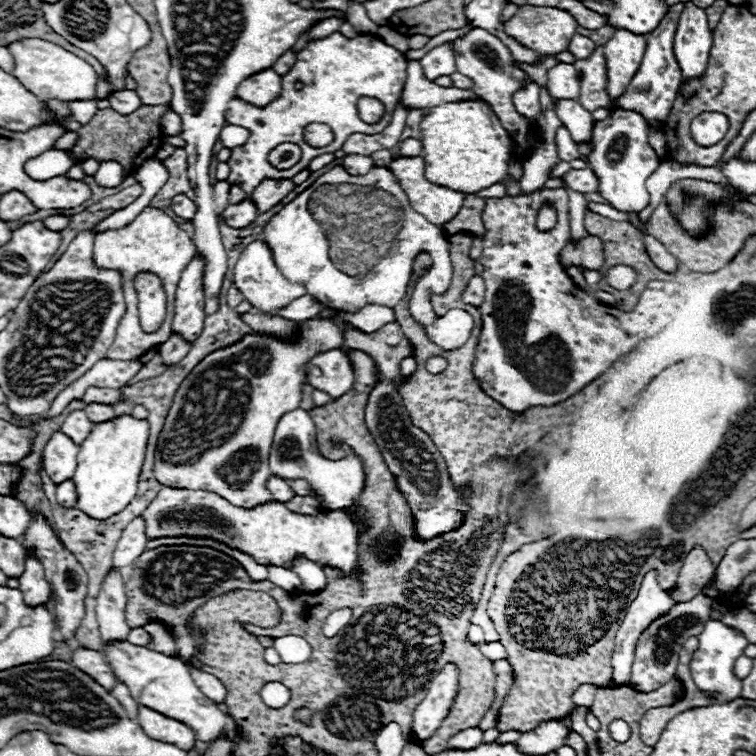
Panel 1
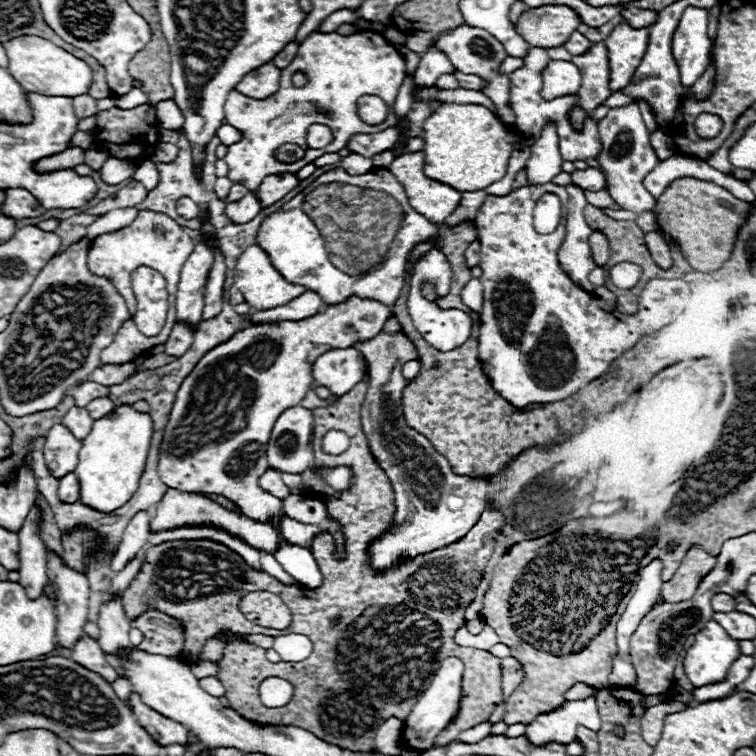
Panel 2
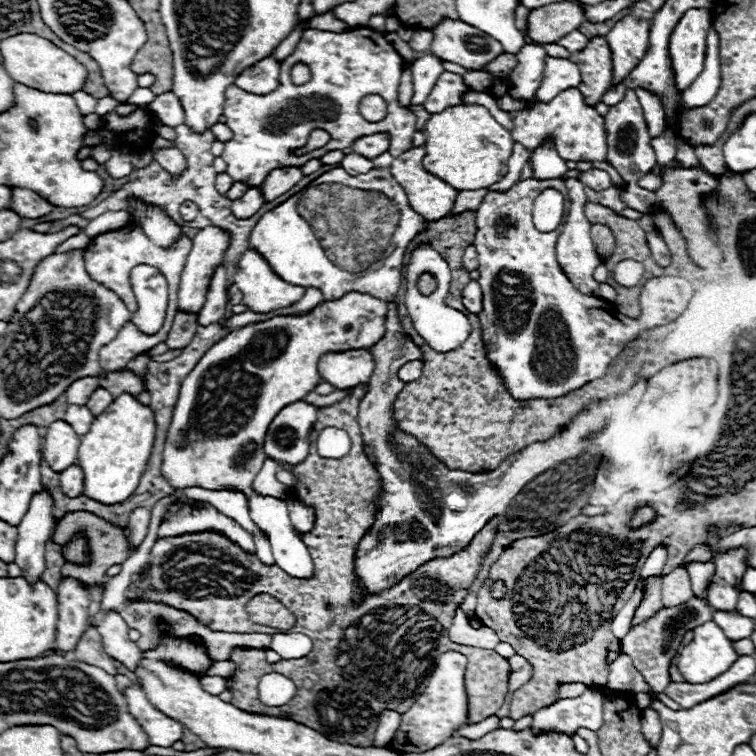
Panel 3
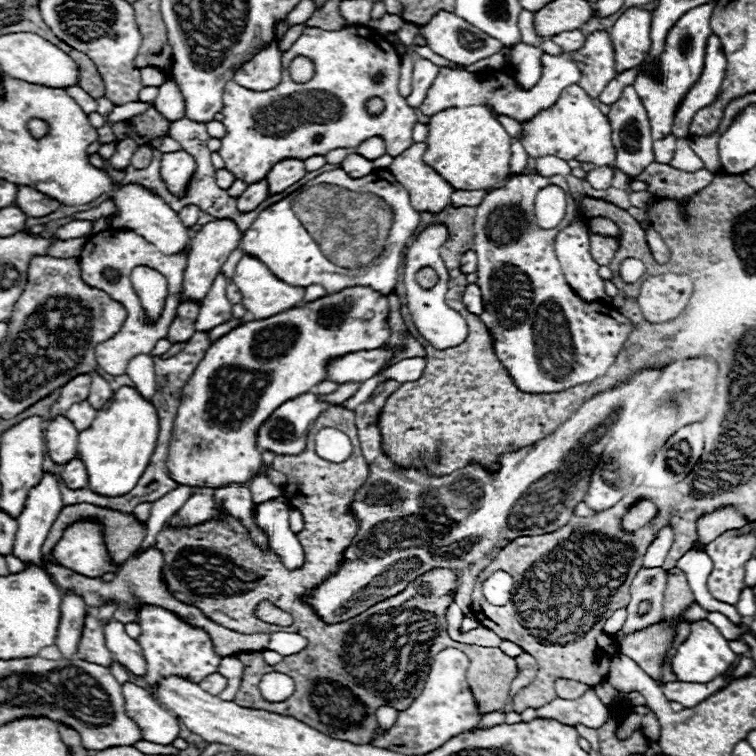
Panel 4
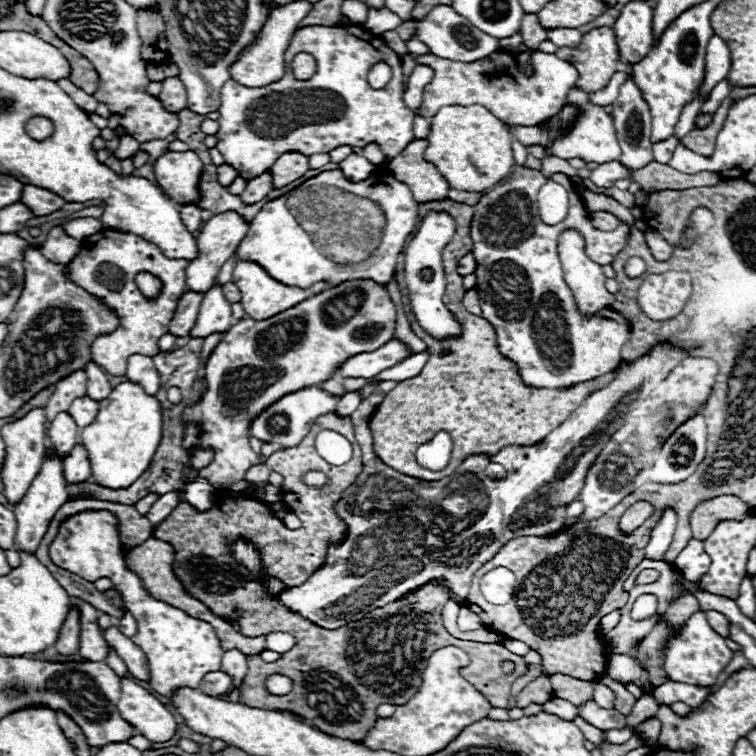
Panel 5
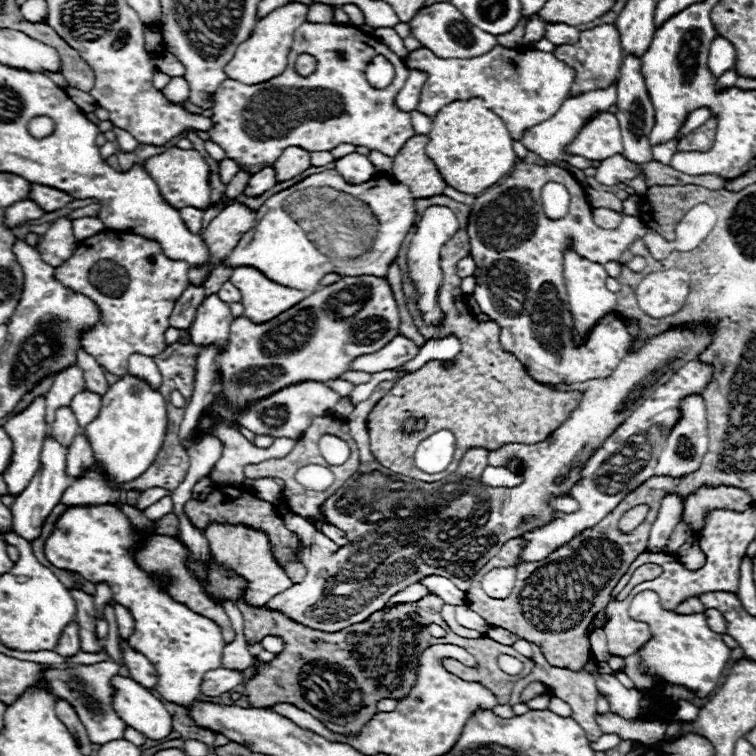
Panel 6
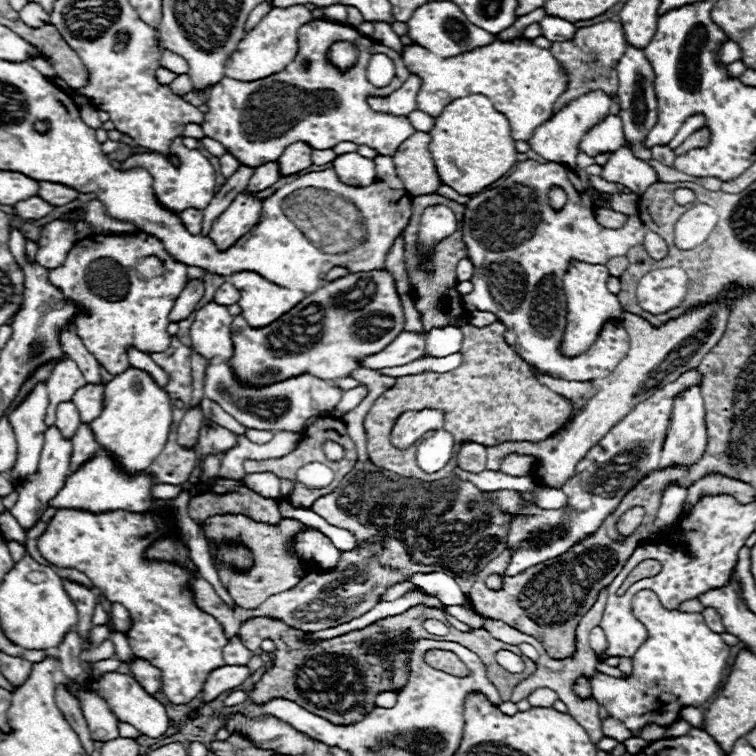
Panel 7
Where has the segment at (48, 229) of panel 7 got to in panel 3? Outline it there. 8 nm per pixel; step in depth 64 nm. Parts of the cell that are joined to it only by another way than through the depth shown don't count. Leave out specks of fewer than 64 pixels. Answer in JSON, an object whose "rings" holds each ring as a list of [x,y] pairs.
{"rings":[[[82,232],[82,234],[72,236],[72,238],[68,238],[66,242],[62,242],[54,252],[56,252],[56,254],[64,254],[64,252],[70,252],[70,250],[82,250],[82,248],[88,246],[88,240],[90,240],[90,238]]]}

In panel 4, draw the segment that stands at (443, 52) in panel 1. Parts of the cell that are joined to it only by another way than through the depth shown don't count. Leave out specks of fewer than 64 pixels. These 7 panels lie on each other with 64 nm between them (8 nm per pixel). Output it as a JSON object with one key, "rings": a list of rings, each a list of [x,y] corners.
{"rings":[[[422,58],[422,60],[418,60],[418,62],[414,64],[412,92],[410,92],[410,96],[406,98],[408,106],[418,108],[418,106],[424,102],[424,98],[426,98],[426,90],[428,90],[430,84],[434,82],[436,74],[438,74],[438,66],[432,64],[432,62],[426,60],[426,58]]]}

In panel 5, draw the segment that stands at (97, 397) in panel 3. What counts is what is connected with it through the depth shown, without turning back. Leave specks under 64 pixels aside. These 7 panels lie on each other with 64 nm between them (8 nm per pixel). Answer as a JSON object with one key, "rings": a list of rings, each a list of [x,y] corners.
{"rings":[[[90,362],[86,364],[86,376],[88,376],[88,396],[92,396],[94,400],[104,400],[110,392],[112,392],[112,386],[106,378],[106,372],[102,372],[102,368],[96,364],[96,362]]]}

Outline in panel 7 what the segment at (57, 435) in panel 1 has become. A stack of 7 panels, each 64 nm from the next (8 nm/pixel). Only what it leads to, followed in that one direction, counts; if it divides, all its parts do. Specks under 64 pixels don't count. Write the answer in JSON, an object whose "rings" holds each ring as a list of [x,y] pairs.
{"rings":[[[62,402],[62,404],[58,406],[56,426],[58,426],[60,432],[64,432],[64,436],[68,436],[68,438],[72,438],[74,432],[78,430],[78,426],[80,426],[80,414],[78,414],[78,408],[76,408],[72,402]]]}

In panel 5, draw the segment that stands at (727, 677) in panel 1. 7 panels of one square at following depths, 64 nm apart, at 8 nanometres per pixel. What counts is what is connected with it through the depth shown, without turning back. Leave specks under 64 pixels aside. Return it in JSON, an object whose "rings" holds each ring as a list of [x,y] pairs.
{"rings":[[[704,612],[692,614],[686,624],[672,636],[668,636],[668,644],[664,648],[664,670],[670,680],[686,682],[694,686],[714,686],[720,672],[732,660],[732,650],[726,646],[724,638],[714,632],[706,620]]]}

